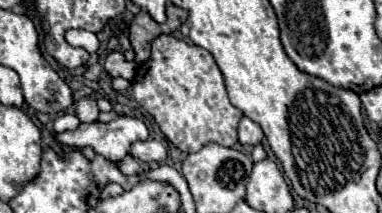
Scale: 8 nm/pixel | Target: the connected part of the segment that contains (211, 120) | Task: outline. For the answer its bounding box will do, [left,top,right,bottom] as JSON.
[131,34,243,152]

